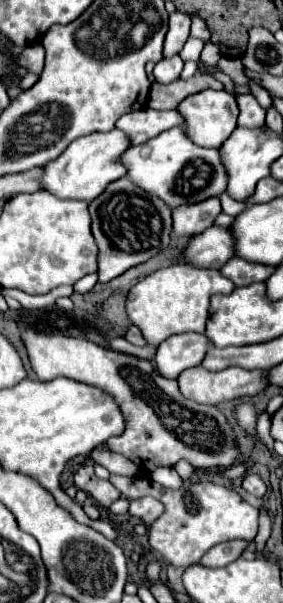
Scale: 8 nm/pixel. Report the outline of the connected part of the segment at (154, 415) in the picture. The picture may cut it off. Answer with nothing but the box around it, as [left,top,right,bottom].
[17,319,240,474]

